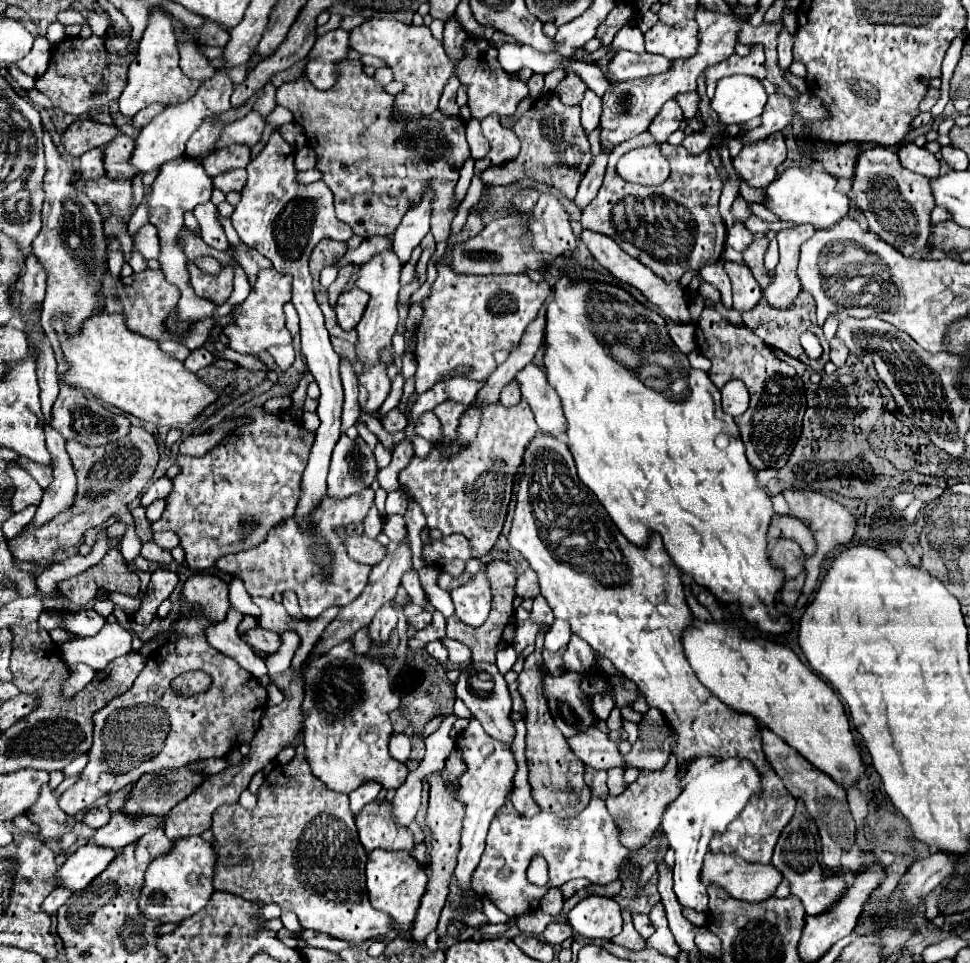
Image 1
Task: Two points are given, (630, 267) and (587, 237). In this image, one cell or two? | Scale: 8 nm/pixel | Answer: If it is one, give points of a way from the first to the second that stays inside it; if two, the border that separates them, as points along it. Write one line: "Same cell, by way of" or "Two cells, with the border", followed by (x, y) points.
Same cell, by way of (607, 262)

